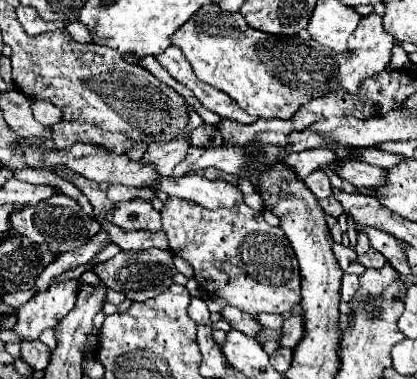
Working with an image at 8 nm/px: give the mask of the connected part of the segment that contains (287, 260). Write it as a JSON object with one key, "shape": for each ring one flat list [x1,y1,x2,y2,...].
{"shape":[[169,198,161,220,171,252,195,268,193,278,209,294,223,298,229,306,251,314,258,322,261,312,283,314,299,304,299,262,287,236,281,228,269,226,263,214,251,210,245,202,237,208,209,210,181,198]]}

